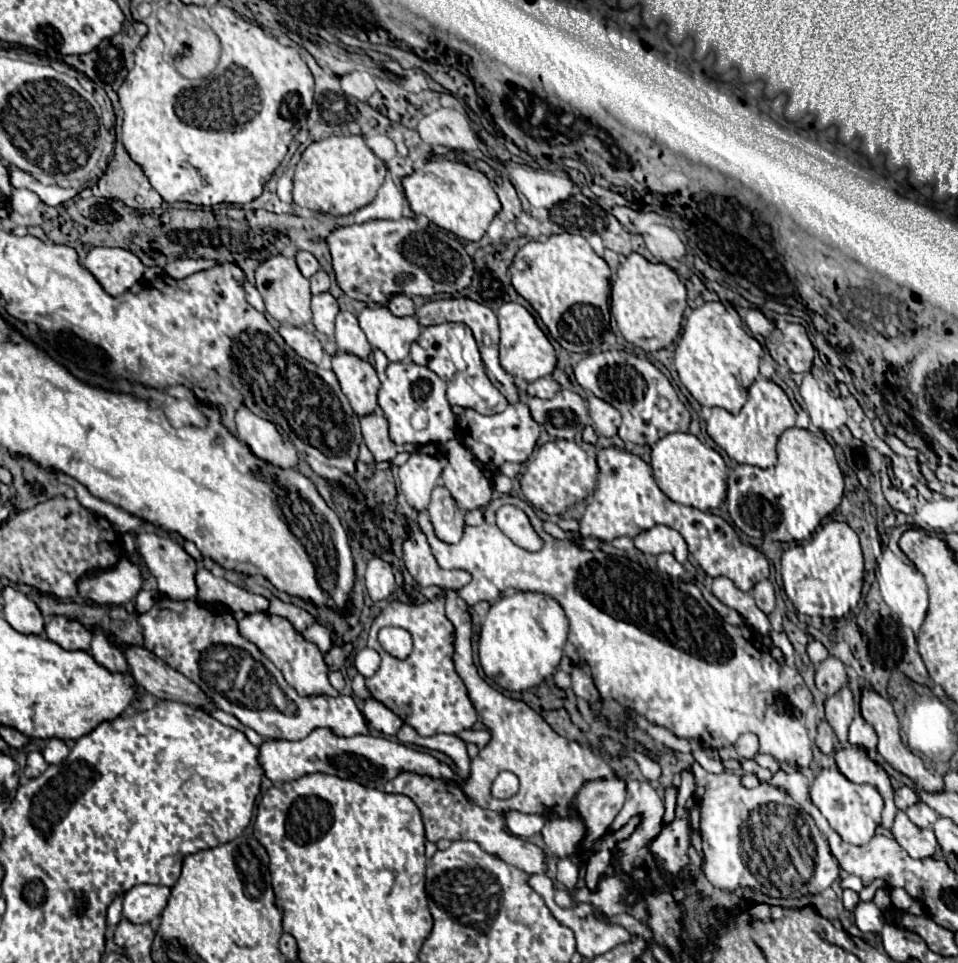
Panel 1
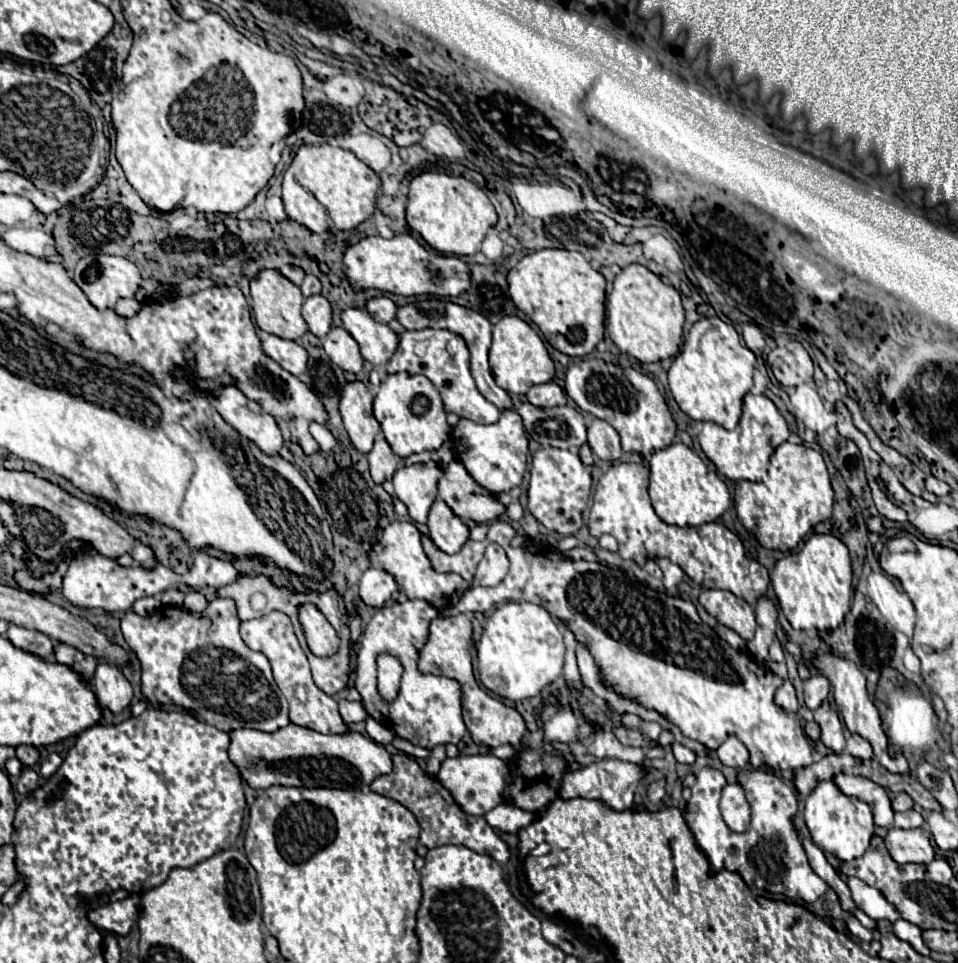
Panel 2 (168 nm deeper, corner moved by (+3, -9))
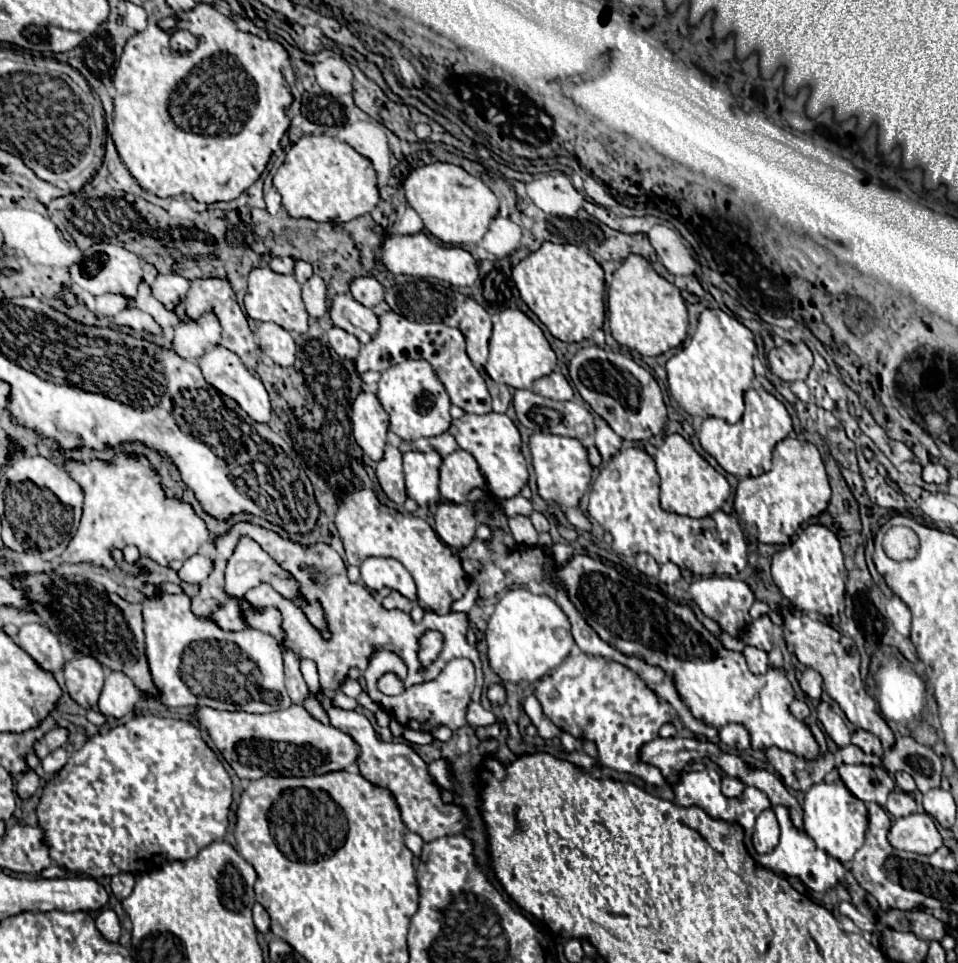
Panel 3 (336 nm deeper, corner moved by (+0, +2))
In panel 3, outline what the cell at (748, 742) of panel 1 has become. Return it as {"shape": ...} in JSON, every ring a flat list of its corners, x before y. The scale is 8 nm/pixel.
{"shape":[[726,724,726,726,722,726,720,728,720,740,726,746,730,746,730,748,734,748,738,752,750,748,750,734,742,724]]}

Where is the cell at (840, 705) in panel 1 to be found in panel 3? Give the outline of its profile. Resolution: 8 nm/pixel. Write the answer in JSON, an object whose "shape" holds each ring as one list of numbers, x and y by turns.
{"shape":[[820,702,818,706,818,720,822,722,826,734,836,742,838,748,844,748,850,744,850,730,844,724,844,720,830,708,830,704]]}

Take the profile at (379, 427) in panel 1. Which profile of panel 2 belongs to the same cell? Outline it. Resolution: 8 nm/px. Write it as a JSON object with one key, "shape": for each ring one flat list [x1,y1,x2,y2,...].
{"shape":[[379,433,375,437,373,449,367,453,367,461,369,461,369,467,371,467,373,481,375,483,383,483,385,479,391,479,393,477,395,469,399,467,401,457,391,451,391,447,385,441,385,437]]}

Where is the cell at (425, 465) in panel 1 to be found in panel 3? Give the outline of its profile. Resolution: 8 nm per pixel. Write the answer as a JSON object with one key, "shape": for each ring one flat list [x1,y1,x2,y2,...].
{"shape":[[436,450,430,452,406,452,404,474,408,498,416,500,422,510,434,512,440,502,438,494,438,468,442,458]]}

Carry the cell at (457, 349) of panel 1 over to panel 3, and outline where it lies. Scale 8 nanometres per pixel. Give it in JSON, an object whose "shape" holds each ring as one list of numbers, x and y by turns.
{"shape":[[384,312,378,316,380,328,376,332,376,336,364,344,360,348,360,354,356,356,356,370,368,372,384,372,386,368,400,364,408,358,414,360,426,360,432,364,436,376,440,378,440,382,444,384,450,402,454,406,460,406,464,412,472,412,472,414,488,414,492,412,492,402,490,402,490,394,486,390,486,382,480,376,480,372,476,370,476,366,470,362,468,354,466,354,466,342,464,336,458,328,450,328,444,322,414,322,402,318,400,314]]}

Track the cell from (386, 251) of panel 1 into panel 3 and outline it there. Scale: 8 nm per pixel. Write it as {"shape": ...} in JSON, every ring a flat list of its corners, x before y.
{"shape":[[424,232,412,236,392,234,386,238,386,250,382,250,382,264,392,274,410,274,410,276,432,276,452,286,472,286,478,278,478,264,470,252,458,246,440,246,430,240]]}

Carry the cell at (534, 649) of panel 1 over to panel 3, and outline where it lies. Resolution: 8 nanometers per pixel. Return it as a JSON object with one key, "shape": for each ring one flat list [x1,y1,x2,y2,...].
{"shape":[[512,588,500,598,488,620,486,642,490,666,506,682,536,682,556,668,574,646,570,622,560,606,526,588]]}

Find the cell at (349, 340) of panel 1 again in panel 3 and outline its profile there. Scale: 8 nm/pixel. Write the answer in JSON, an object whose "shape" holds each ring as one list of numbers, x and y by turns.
{"shape":[[332,326,328,330,328,340,330,340,330,346,334,348,334,352,340,356,340,358,346,358,346,360,354,360,360,352,360,342,358,338,354,338,352,334,346,334,344,330,338,330,336,326]]}

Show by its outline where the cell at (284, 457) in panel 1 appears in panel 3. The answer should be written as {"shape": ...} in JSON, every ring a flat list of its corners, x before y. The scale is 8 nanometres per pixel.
{"shape":[[216,344,212,350,208,350,204,356,198,358,198,366,200,366,206,382,210,382,218,392,234,398,244,408,244,412,250,414,250,418,254,418,256,422,268,422,270,420,268,392,266,392,264,384,242,364,238,354,224,348,222,344]]}

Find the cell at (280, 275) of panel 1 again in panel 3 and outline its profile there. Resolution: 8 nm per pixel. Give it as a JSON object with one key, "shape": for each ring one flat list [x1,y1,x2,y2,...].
{"shape":[[254,268,248,276,248,290,244,296,246,316,262,322,274,322,288,332,304,334,308,330,308,314,300,296,300,284,294,276,274,274,270,268]]}

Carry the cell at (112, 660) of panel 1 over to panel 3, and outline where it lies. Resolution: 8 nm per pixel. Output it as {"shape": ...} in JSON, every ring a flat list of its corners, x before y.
{"shape":[[106,672,106,682,104,682,104,690,100,694,100,702,98,708,106,718,124,718,128,716,136,702,140,700,138,690,134,690,134,684,130,682,130,678,126,678,126,674,114,674,114,672]]}

